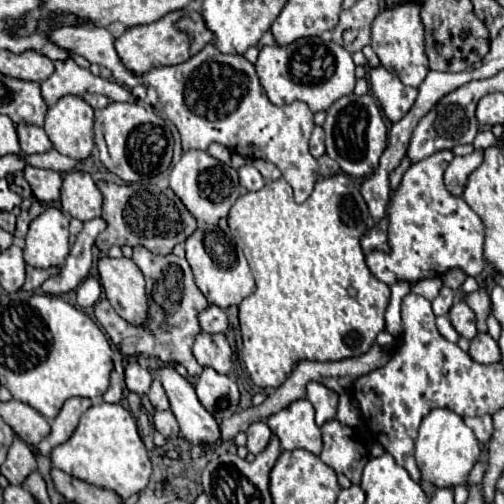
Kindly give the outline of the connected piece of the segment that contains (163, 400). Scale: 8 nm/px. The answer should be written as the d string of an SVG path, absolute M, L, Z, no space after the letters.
M154 379L154 381L152 381L152 387L150 387L150 393L148 393L148 399L150 399L150 403L152 403L158 411L170 407L168 397L166 397L166 393L164 393L164 387L162 387L160 379Z

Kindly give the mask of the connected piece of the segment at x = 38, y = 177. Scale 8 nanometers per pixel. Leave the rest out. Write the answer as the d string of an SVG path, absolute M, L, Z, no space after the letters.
M28 165L24 171L24 179L30 183L30 189L40 203L56 203L60 199L62 177L56 171Z

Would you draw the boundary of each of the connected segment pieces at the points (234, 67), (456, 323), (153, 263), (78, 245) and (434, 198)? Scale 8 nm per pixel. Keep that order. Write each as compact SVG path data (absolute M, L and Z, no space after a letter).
M60 27L58 31L52 31L50 39L54 39L60 47L70 47L74 55L82 55L90 63L108 67L114 79L126 87L156 87L160 99L156 111L176 125L184 151L206 151L212 143L220 143L242 157L270 161L294 189L296 203L304 203L310 197L318 181L318 163L308 151L308 139L314 129L314 113L302 101L282 107L270 103L258 81L254 65L242 55L224 55L214 43L208 43L200 53L184 63L154 67L138 75L124 67L114 49L114 37L104 27Z
M456 299L456 303L448 311L448 319L450 319L452 327L466 339L474 339L474 335L478 333L476 325L474 325L474 311L468 307L468 303L464 299Z
M134 247L132 261L140 267L140 271L146 277L148 299L150 299L150 327L142 329L142 327L134 327L134 325L126 323L122 317L116 315L116 311L112 309L112 305L106 299L100 299L94 305L98 323L104 327L104 331L108 333L108 337L112 339L114 345L122 345L126 341L136 341L138 349L134 351L134 355L138 355L138 351L140 351L142 355L158 357L160 361L170 363L170 365L182 363L188 369L190 377L200 375L202 367L196 363L196 359L192 355L192 345L194 345L196 335L202 331L198 327L196 315L198 315L198 311L202 311L202 307L208 307L208 301L196 287L190 265L186 263L186 259L180 259L174 253L154 255L146 247Z
M92 219L84 223L82 233L76 237L76 243L70 249L70 255L66 257L66 263L62 265L62 271L56 277L50 277L42 289L50 295L62 295L68 291L74 291L82 279L88 277L92 267L92 245L100 231L104 231L106 223L102 219Z
M444 149L414 163L404 173L398 191L392 195L388 205L388 241L392 251L374 251L366 255L370 271L386 285L400 279L414 283L426 277L438 277L454 267L462 269L470 277L476 277L484 269L484 223L464 199L450 195L442 181L442 175L452 159L454 153Z

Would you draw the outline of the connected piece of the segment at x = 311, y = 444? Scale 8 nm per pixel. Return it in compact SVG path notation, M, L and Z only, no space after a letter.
M308 399L294 401L278 415L272 415L266 423L272 433L280 437L284 449L306 449L314 455L320 455L320 427L314 423L314 407Z

